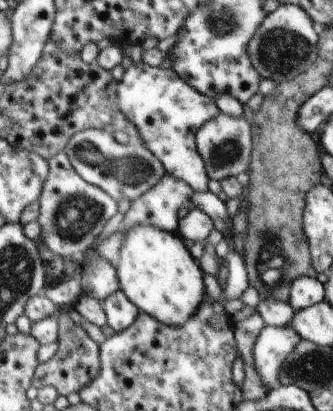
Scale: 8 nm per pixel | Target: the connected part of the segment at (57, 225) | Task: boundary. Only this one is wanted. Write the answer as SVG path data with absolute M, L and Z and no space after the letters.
M64 150L49 159L49 168L43 190L37 199L37 220L41 225L40 240L46 243L50 251L62 257L70 255L73 259L78 259L95 245L108 219L112 219L118 213L118 202L98 186L88 183L74 169Z

